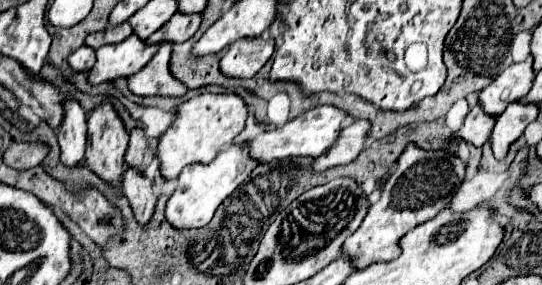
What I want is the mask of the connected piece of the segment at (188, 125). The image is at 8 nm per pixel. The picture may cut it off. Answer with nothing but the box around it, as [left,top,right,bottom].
[158,93,248,179]

